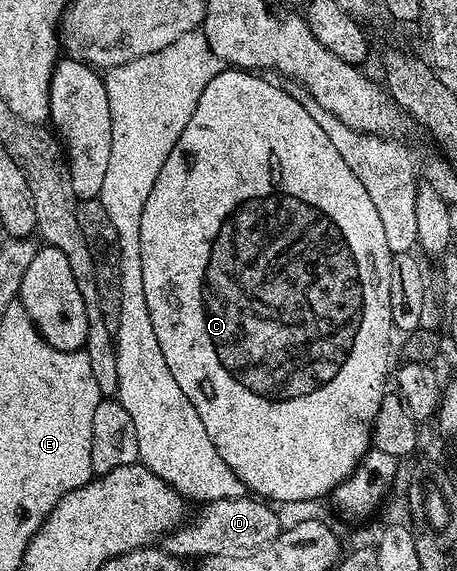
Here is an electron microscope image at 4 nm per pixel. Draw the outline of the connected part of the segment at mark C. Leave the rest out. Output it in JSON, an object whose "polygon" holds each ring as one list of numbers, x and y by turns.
{"polygon":[[224,67,214,79,206,85,202,91,201,98,198,99,197,109,190,116,190,121,182,135,178,136,178,141,174,149,170,151,169,158,163,163,162,169,158,172,158,177,154,180,153,190,150,195,146,195,146,207,142,207,142,227,141,227,141,257,142,257,142,280,143,290,146,293,146,304,150,311,150,320,154,323,154,339,158,339,158,344,162,347,162,353,166,357,166,367,170,367,170,375,174,375,178,387,182,387,182,395,194,403,198,411,198,419,202,427,206,427,206,435,210,435,210,443,218,451,222,459,230,466,230,471,242,479,245,490,257,498,268,503,276,501,312,501,315,497,327,498,333,489,337,489,341,483,356,470,358,463,364,458,373,444,373,425,378,415,379,405,386,392,386,386,390,381,390,369,388,373,388,348,392,345,392,333,394,326,390,315,390,279,392,278,392,258,394,254,390,247,386,247,386,234,382,228,382,219,378,215,378,210,374,207,374,202,370,200,370,195,366,192,366,187,362,187,362,182,358,180,358,175,350,171,350,167,343,161,342,155,338,155,334,143,330,143,330,135,318,127,314,115,310,115,308,105,300,102,298,98,291,97,284,89,279,89,272,81,267,81,267,76,257,75,252,71,245,71,235,67]]}

